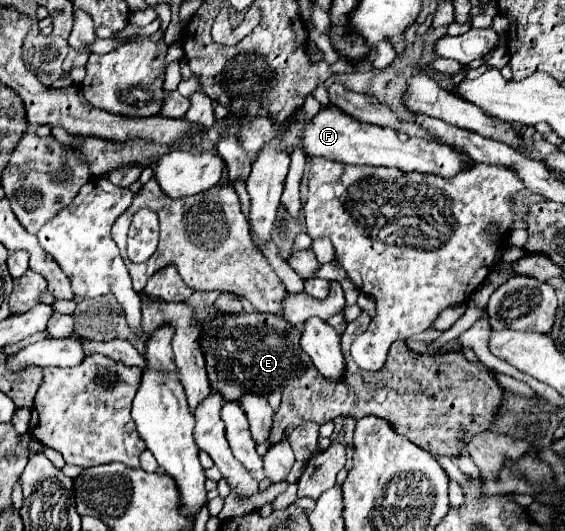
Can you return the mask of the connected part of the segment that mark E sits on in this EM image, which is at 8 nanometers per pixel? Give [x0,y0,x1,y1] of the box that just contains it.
[202,311,504,459]

